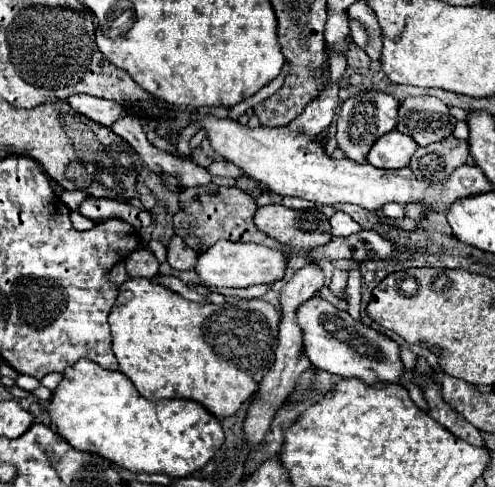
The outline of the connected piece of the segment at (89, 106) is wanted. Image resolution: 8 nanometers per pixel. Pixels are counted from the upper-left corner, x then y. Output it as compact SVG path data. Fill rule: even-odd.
M71 95L65 101L71 105L75 113L85 115L91 121L105 125L105 127L109 127L111 123L115 123L119 117L125 115L125 109L121 105L115 105L113 101L91 97L91 95Z

